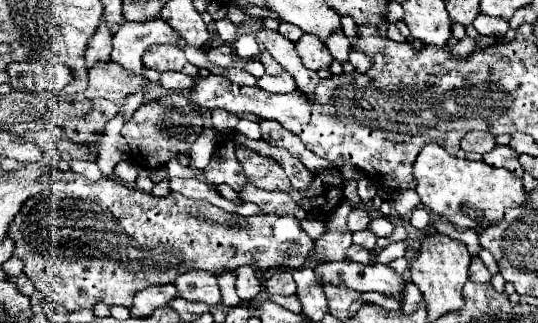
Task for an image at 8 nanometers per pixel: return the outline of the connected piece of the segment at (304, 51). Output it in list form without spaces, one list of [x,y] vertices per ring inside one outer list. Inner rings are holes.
[[[302,34],[302,38],[294,44],[294,50],[298,52],[302,64],[310,70],[328,68],[332,62],[332,56],[322,40],[318,40],[312,34]]]

